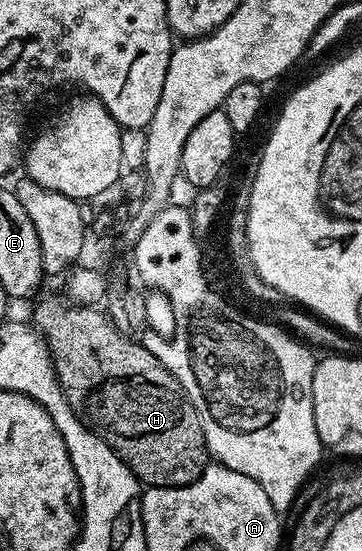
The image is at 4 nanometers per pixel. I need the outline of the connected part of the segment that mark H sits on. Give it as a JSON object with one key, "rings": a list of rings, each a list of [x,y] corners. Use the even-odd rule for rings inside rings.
{"rings":[[[55,294],[42,298],[34,303],[33,325],[47,344],[65,400],[77,417],[91,427],[102,442],[109,444],[109,448],[135,473],[140,483],[148,487],[184,486],[200,478],[209,464],[201,416],[187,399],[187,393],[173,372],[169,372],[169,368],[165,368],[165,364],[161,364],[161,360],[157,360],[157,356],[153,356],[142,341],[134,342],[127,338],[131,336],[119,330],[104,311],[102,314],[102,309],[80,306]]]}

